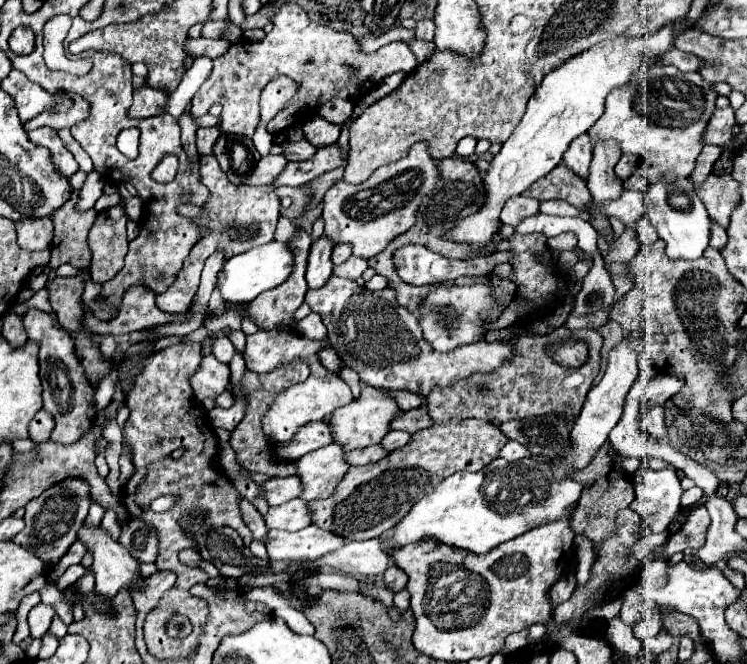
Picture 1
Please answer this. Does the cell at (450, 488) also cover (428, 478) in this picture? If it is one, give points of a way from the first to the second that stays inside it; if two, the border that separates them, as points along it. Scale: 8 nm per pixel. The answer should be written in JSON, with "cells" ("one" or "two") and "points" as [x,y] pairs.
{"cells":"two","points":[[424,498],[430,492],[433,492],[434,488],[437,488],[443,479],[460,471]]}

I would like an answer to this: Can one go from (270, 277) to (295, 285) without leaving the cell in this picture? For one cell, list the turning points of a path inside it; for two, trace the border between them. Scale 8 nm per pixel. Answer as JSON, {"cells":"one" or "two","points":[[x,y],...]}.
{"cells":"two","points":[[253,299],[256,299],[265,291],[281,286],[281,283],[287,281],[289,275],[293,272],[295,256]]}

